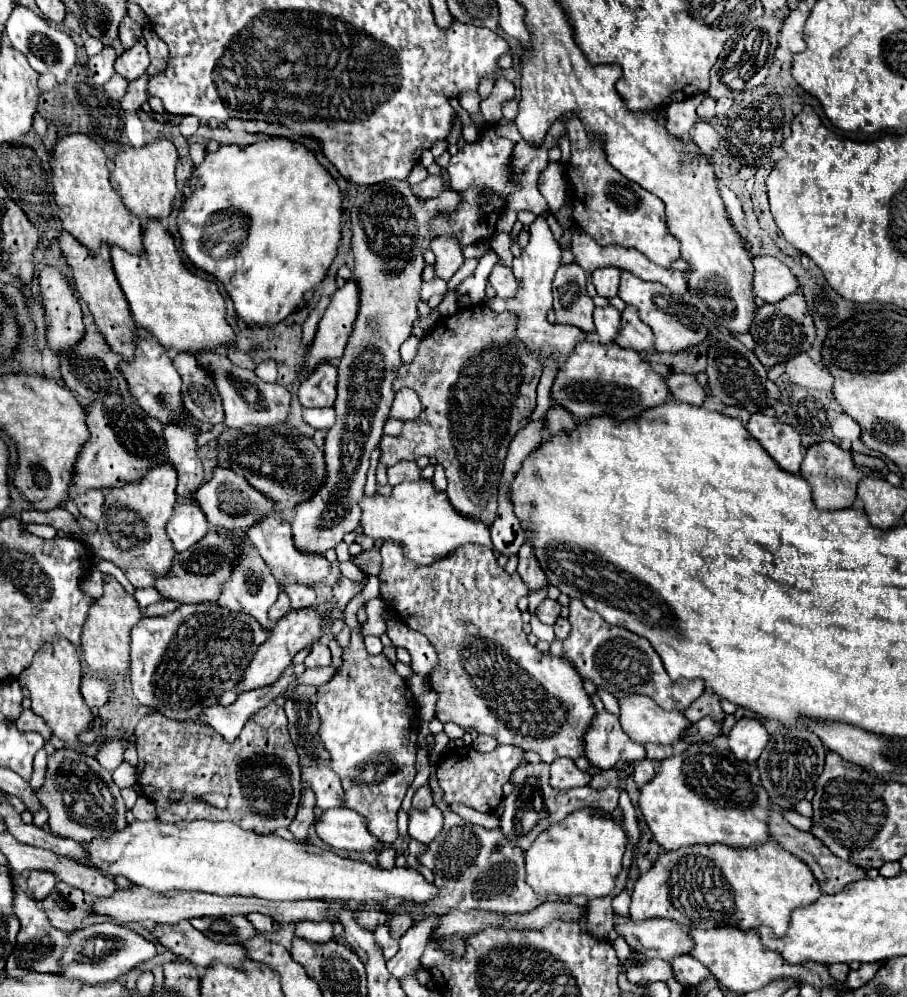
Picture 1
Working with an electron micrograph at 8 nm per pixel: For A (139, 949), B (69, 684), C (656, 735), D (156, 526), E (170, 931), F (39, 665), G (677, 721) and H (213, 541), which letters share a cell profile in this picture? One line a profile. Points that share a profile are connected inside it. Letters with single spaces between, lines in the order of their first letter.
A
B F
C G
D
E
H

